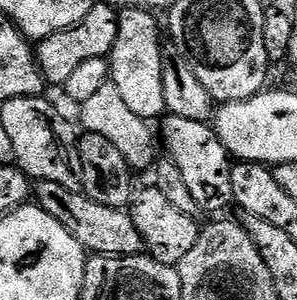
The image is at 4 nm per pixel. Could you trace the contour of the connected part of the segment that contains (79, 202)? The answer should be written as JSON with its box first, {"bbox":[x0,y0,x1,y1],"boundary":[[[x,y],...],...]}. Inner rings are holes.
{"bbox":[44,184,145,256],"boundary":[[[61,184],[55,185],[53,192],[53,200],[44,203],[45,211],[52,214],[80,242],[86,253],[93,256],[139,256],[145,252],[143,238],[139,236],[139,230],[135,230],[135,222],[126,209],[103,206],[84,192],[72,192]]]}

